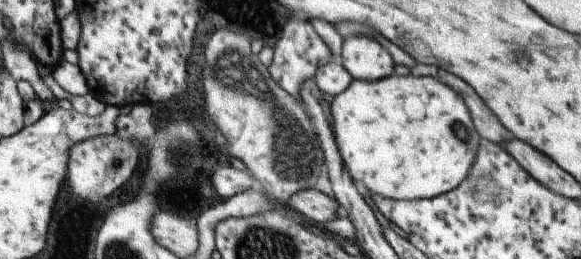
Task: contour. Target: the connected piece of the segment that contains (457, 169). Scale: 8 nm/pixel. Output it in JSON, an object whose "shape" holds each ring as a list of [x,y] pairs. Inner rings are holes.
{"shape":[[[393,74],[375,81],[351,80],[345,91],[330,102],[330,116],[335,145],[354,183],[362,182],[371,195],[396,200],[432,198],[459,186],[472,169],[481,139],[473,129],[461,95],[431,77]],[[455,129],[469,131],[469,149]]]}

